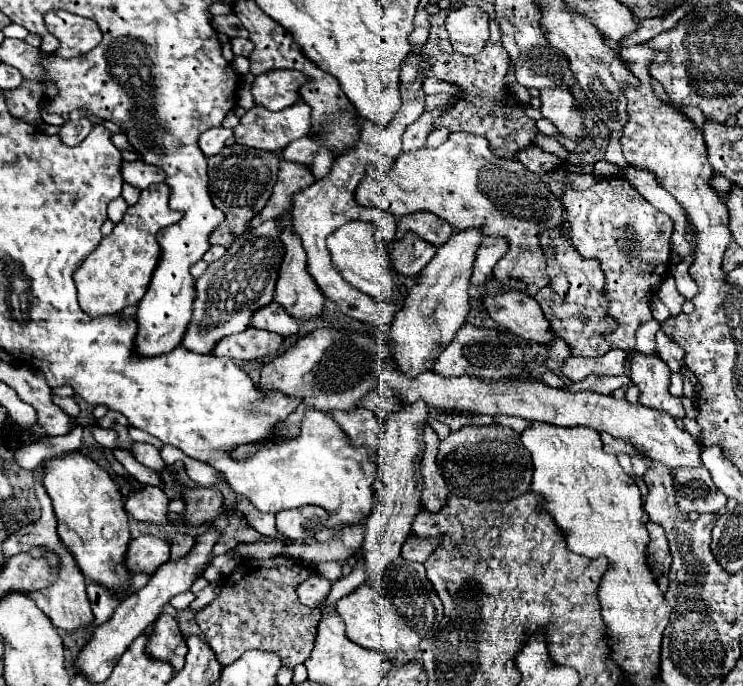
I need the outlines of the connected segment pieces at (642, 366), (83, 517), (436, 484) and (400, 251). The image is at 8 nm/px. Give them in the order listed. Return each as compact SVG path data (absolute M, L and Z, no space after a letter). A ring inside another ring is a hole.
M638 350L628 352L632 382L640 388L640 404L668 412L674 418L684 418L682 398L672 396L670 386L670 368L658 354L642 354Z
M82 452L56 454L44 460L42 468L42 486L46 488L58 518L58 536L74 554L86 578L124 596L130 576L122 566L122 554L126 554L130 532L128 514L124 510L126 498L120 484L110 472Z
M424 424L424 454L422 454L422 480L424 480L424 490L422 490L422 506L428 510L440 510L444 506L444 500L448 498L448 490L444 484L444 478L438 474L436 466L436 454L438 454L438 444L440 438L438 434L430 428L430 424Z
M404 232L402 238L394 238L390 242L390 248L392 266L406 276L418 276L438 250L434 244L418 238L418 234L414 232Z

